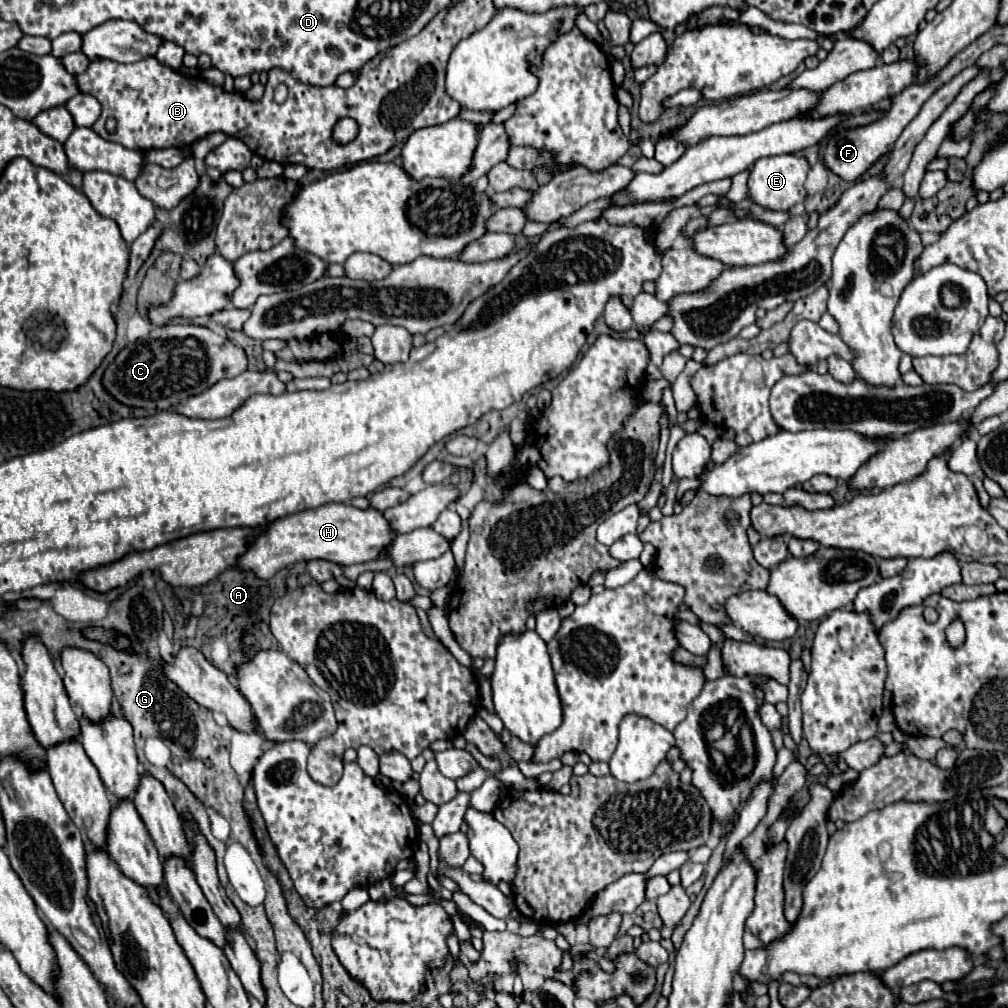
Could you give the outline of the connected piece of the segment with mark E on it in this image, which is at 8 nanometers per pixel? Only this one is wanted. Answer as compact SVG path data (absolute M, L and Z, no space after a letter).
M779 154L779 156L767 156L759 158L749 174L749 198L757 206L765 210L791 210L793 206L801 204L805 200L805 178L809 172L809 164L805 158L799 158L795 154Z

